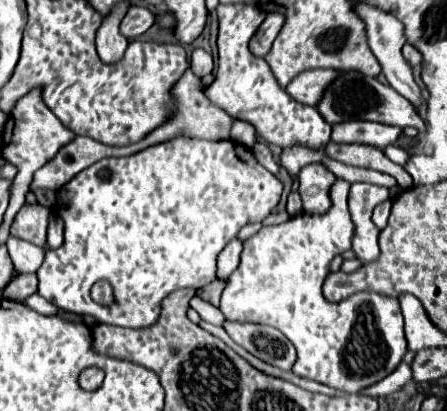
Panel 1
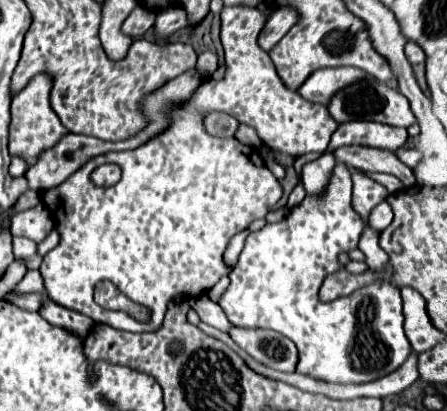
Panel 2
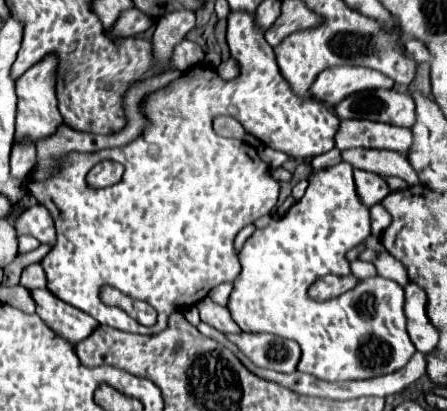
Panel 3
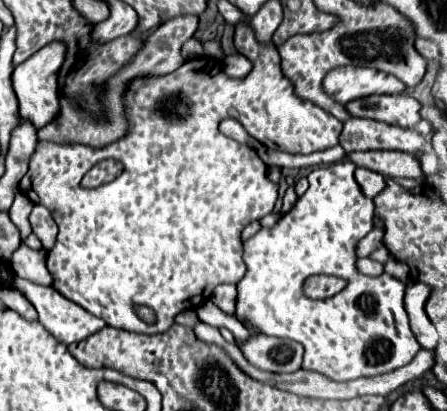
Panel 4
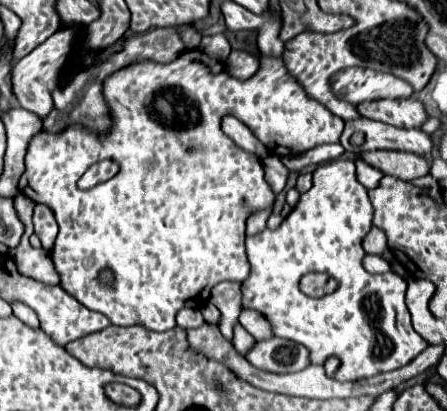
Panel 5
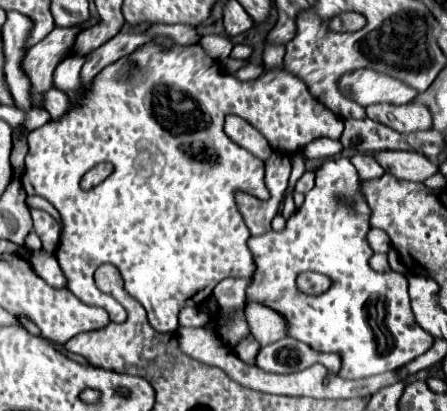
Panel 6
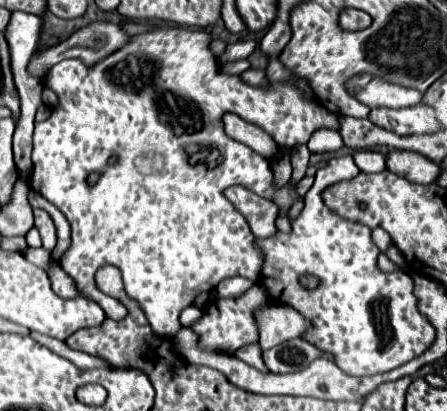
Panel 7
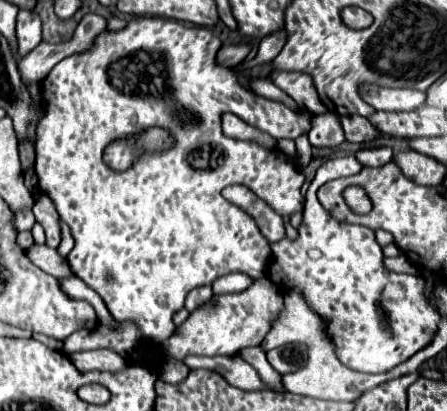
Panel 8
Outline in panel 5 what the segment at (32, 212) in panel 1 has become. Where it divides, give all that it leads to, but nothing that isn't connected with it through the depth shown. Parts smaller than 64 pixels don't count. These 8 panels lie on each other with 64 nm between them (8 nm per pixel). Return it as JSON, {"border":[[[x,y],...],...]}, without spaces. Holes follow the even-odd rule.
{"border":[[[36,204],[32,222],[34,222],[34,234],[42,240],[44,250],[52,250],[58,234],[58,222],[54,218],[54,212],[44,204]]]}

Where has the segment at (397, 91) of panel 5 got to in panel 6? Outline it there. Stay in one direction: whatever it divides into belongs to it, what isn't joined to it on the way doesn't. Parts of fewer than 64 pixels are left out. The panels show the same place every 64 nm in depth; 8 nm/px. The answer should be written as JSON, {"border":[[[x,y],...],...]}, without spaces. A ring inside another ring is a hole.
{"border":[[[348,72],[340,78],[340,92],[344,96],[356,100],[362,106],[372,104],[410,104],[416,100],[418,92],[414,88],[408,88],[406,84],[400,84],[398,80],[392,80],[390,76],[378,74],[378,72]]]}

